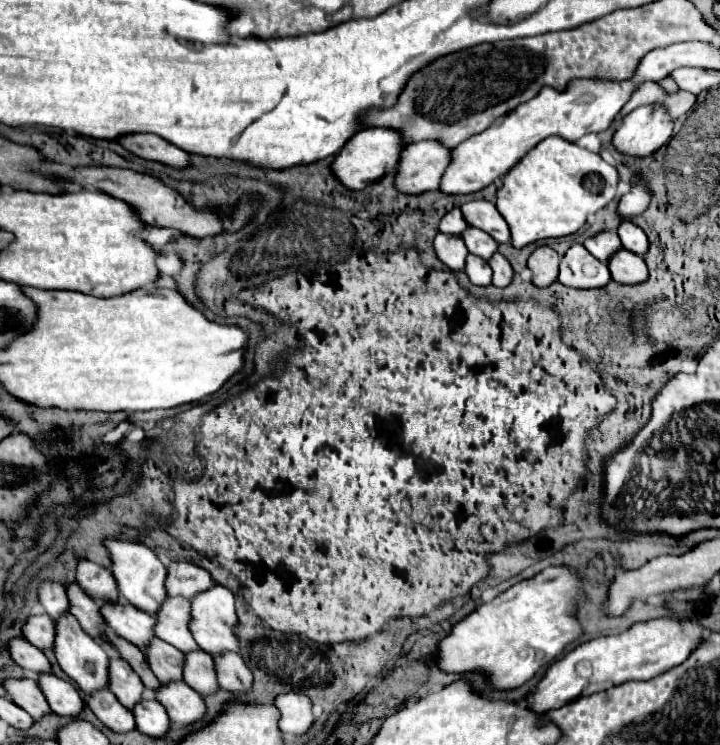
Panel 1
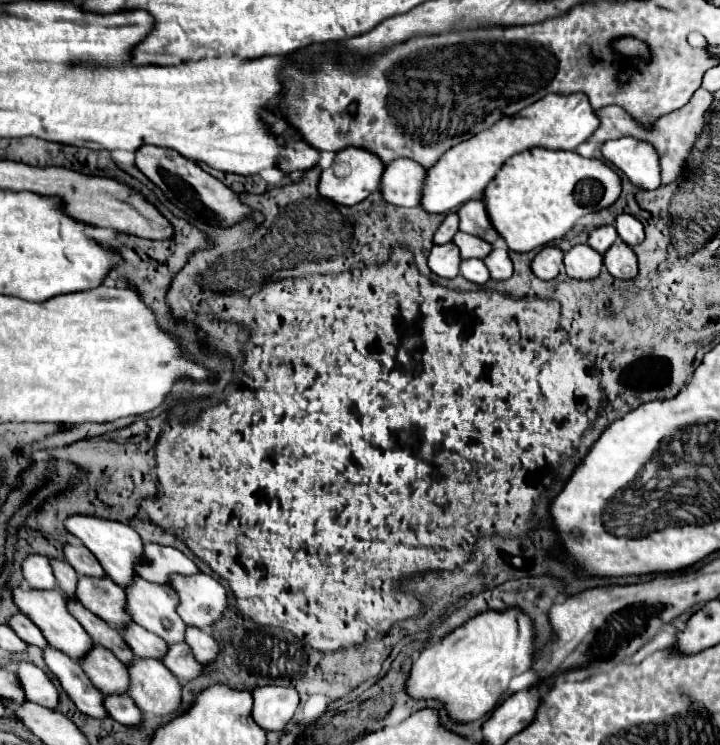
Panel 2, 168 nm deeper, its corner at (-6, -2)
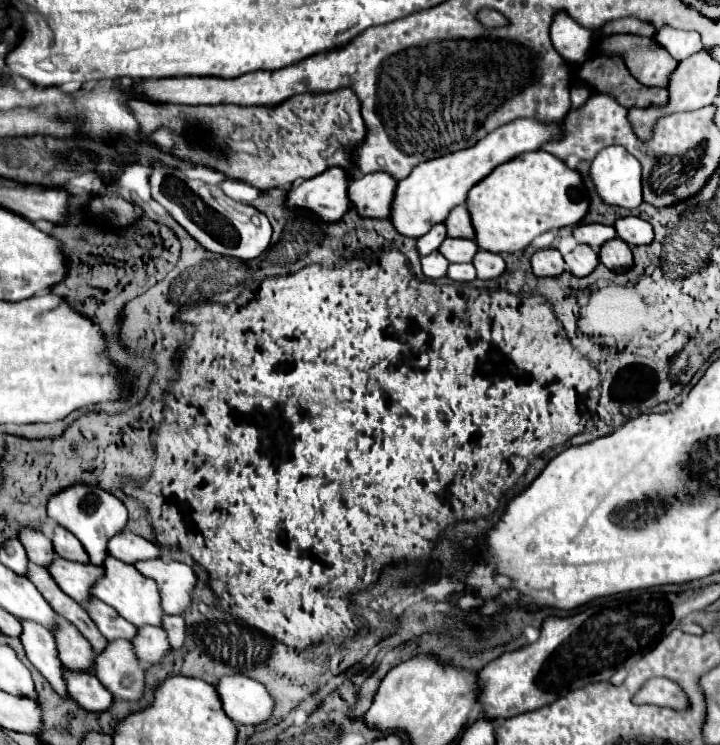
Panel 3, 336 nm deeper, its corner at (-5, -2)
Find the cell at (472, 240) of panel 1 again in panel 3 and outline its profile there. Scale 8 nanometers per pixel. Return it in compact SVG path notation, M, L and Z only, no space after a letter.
M444 239L438 251L448 259L448 263L470 263L478 247L470 239Z

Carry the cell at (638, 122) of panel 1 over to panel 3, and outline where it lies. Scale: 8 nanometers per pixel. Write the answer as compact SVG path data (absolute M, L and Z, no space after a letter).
M606 147L590 165L598 197L610 207L634 209L642 203L642 171L636 157L622 147Z

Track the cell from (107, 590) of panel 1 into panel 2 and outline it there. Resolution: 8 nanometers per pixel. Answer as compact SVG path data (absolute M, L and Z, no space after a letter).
M67 543L65 549L65 561L83 577L97 577L103 579L105 571L101 567L101 563L97 561L97 557L85 547L85 545L77 545L77 543Z

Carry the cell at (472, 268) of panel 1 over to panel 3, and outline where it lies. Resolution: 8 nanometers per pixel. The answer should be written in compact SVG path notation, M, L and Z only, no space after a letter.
M464 263L464 265L450 265L446 271L446 277L450 277L452 281L474 281L476 279L476 269L472 267L472 263Z

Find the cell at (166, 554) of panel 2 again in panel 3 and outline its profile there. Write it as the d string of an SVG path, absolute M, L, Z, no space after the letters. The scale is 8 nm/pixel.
M122 531L120 535L114 535L108 541L108 553L122 559L124 563L136 563L140 559L154 559L160 557L158 545L146 541L140 535L134 535L130 531Z

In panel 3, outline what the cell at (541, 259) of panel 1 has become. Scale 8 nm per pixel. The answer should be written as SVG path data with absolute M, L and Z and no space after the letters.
M542 249L532 255L532 271L536 277L556 277L566 271L566 263L558 249Z

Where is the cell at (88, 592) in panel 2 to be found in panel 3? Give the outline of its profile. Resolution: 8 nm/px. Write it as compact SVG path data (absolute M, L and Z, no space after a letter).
M56 557L48 565L48 573L66 595L70 595L76 603L84 603L84 599L88 599L88 587L96 583L96 579L104 573L104 569L92 563L84 565L84 563Z

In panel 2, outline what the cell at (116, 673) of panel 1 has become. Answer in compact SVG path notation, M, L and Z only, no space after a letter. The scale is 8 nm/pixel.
M95 645L81 667L103 695L123 695L129 691L131 677L127 665L121 663L109 649Z

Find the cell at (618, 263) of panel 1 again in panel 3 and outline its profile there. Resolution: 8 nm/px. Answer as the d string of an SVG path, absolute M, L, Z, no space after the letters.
M610 239L600 247L600 263L604 263L610 271L624 271L632 265L632 251L622 239Z

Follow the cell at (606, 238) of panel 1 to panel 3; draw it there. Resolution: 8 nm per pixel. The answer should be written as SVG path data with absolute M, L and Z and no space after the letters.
M592 223L592 225L578 225L572 231L574 239L578 243L586 243L592 249L600 249L606 241L616 237L616 229L610 225L600 225L600 223Z

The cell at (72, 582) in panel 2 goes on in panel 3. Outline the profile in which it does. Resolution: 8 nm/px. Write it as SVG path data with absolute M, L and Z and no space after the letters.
M22 527L18 539L20 539L20 543L24 543L28 559L32 563L46 567L46 563L54 559L52 541L42 531L38 531L34 527Z

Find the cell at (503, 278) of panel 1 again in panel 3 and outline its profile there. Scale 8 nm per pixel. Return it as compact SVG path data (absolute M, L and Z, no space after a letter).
M478 251L472 259L472 265L478 271L478 279L496 279L504 273L506 263L498 253L486 253L486 251Z

